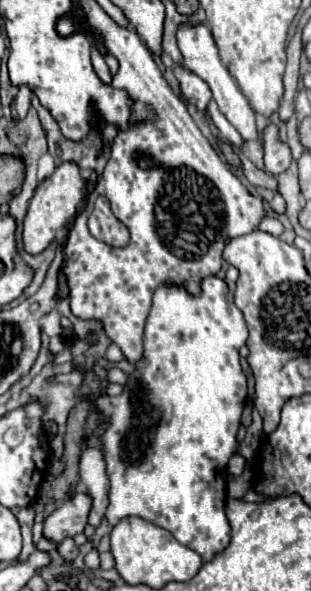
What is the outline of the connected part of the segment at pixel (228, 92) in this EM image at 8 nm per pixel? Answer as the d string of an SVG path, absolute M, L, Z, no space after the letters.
M184 26L178 30L178 48L184 56L184 66L188 70L192 70L196 76L200 76L212 90L212 98L218 104L218 110L226 116L226 120L240 132L240 136L244 140L258 140L258 128L256 128L256 114L250 106L250 102L246 100L246 96L240 92L236 80L230 76L228 68L222 64L220 56L218 56L218 48L216 42L210 34L210 30L206 26Z

